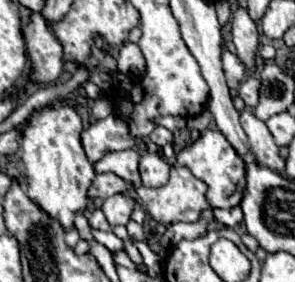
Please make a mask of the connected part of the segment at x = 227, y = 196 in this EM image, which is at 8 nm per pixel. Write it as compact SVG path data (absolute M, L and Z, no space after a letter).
M204 131L200 135L198 141L194 141L194 145L182 149L176 157L178 165L186 165L194 177L198 177L200 181L204 181L208 185L208 205L210 207L222 207L222 209L230 209L236 207L242 199L244 193L244 161L236 155L236 151L232 149L232 145L226 141L226 137L220 131Z

